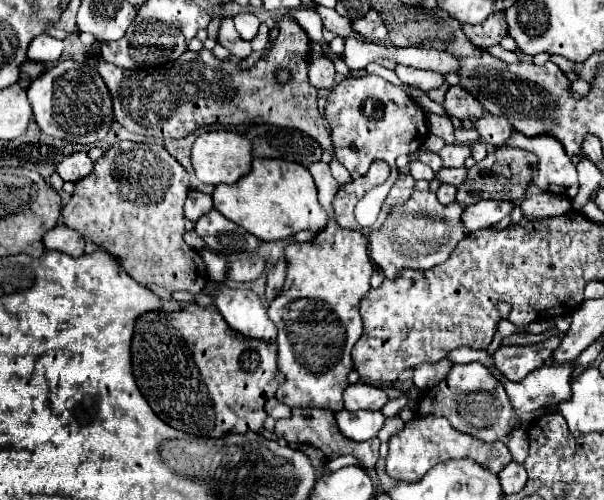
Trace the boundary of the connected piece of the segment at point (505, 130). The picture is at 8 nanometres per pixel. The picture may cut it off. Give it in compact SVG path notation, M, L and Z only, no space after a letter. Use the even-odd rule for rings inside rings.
M485 114L483 118L475 120L473 128L479 132L485 144L491 144L495 148L503 146L503 142L507 142L513 134L513 126L507 122L507 118L495 118L491 114Z

